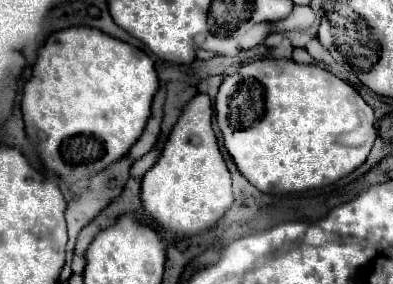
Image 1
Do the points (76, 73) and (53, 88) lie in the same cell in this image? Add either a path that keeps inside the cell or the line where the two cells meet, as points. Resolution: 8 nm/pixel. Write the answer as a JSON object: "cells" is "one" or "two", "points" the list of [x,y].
{"cells":"one","points":[[67,83]]}

